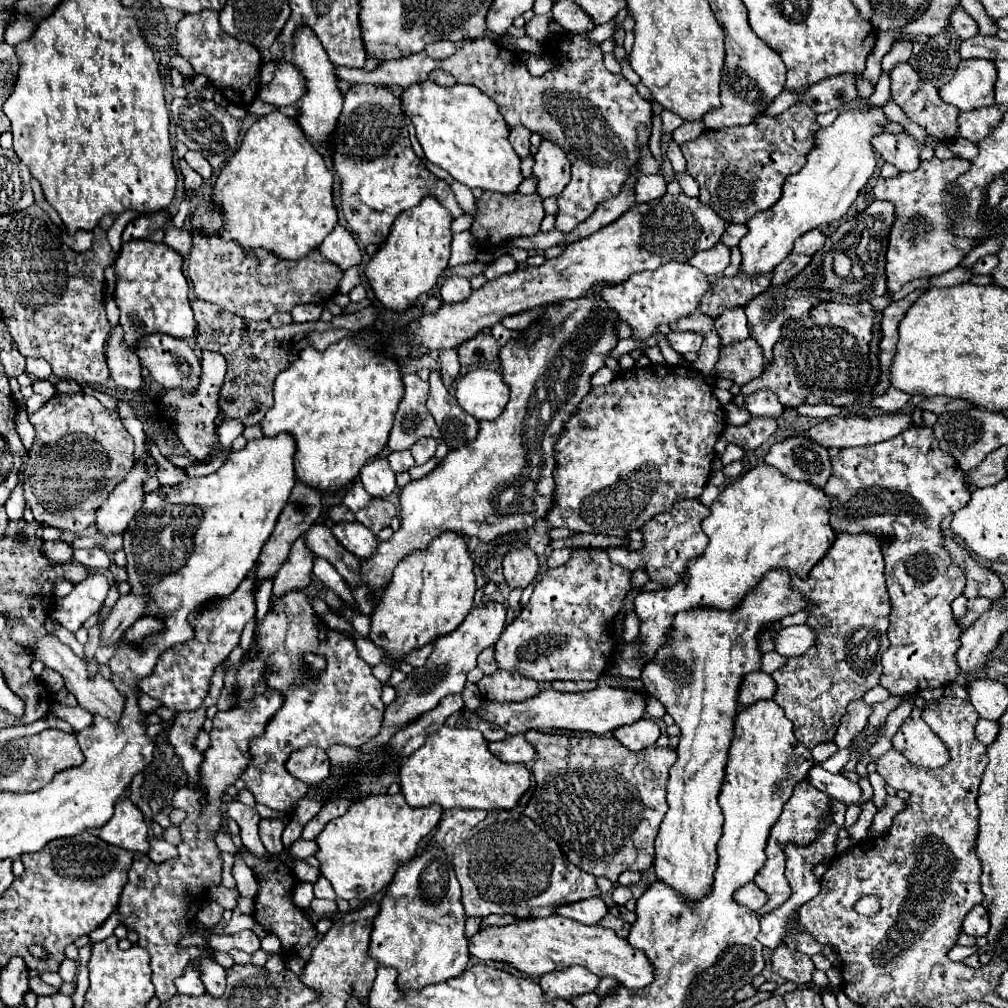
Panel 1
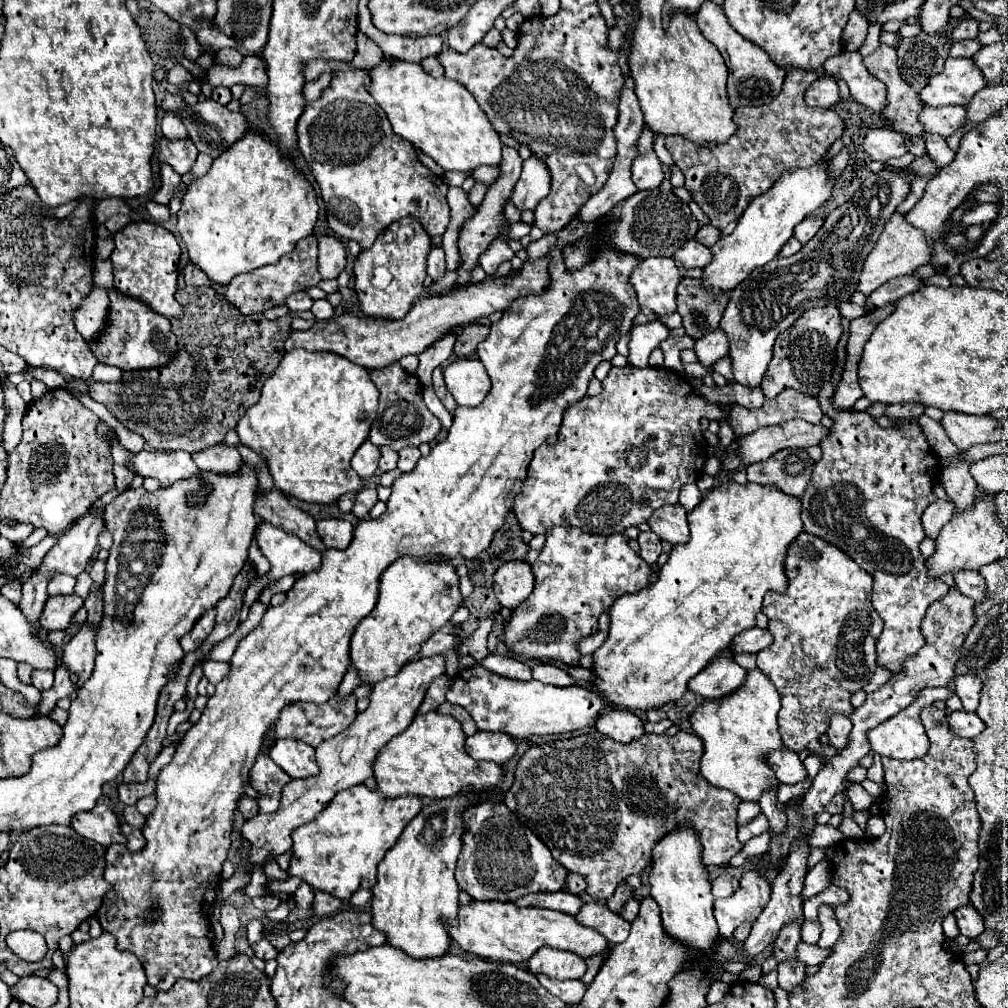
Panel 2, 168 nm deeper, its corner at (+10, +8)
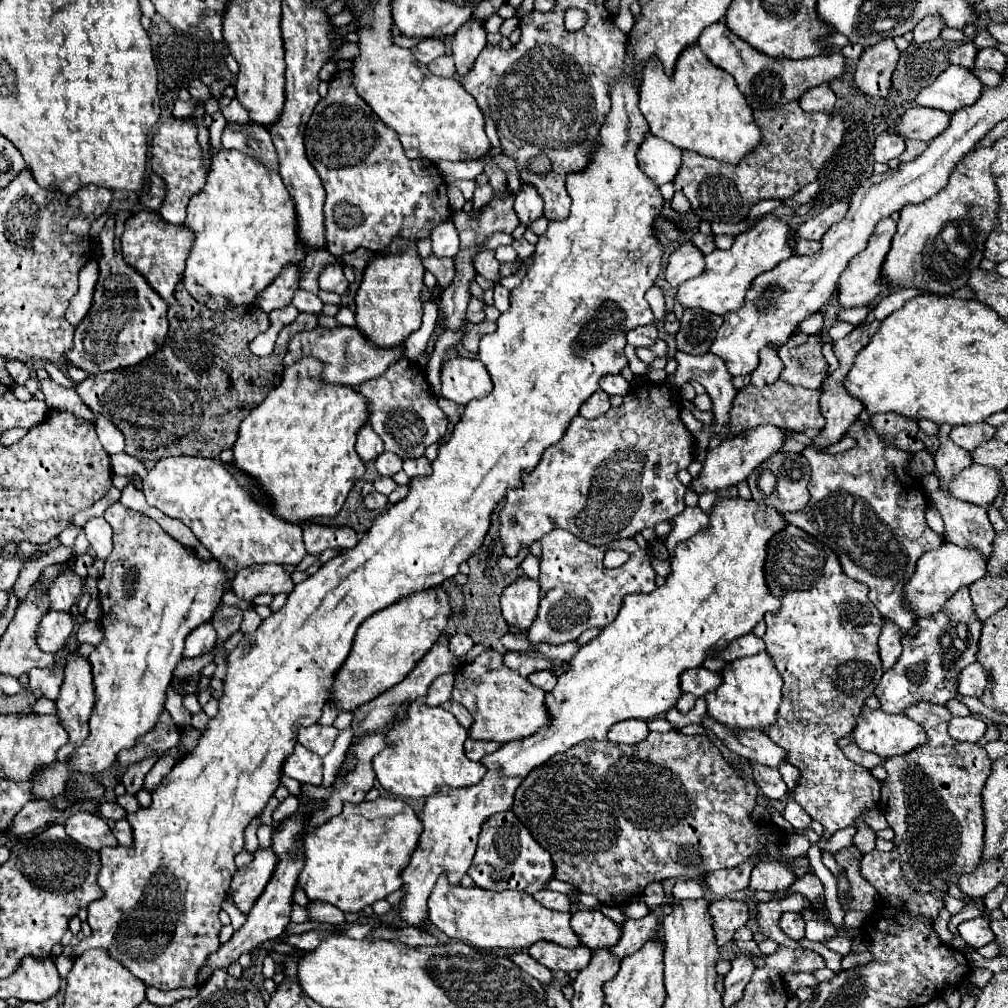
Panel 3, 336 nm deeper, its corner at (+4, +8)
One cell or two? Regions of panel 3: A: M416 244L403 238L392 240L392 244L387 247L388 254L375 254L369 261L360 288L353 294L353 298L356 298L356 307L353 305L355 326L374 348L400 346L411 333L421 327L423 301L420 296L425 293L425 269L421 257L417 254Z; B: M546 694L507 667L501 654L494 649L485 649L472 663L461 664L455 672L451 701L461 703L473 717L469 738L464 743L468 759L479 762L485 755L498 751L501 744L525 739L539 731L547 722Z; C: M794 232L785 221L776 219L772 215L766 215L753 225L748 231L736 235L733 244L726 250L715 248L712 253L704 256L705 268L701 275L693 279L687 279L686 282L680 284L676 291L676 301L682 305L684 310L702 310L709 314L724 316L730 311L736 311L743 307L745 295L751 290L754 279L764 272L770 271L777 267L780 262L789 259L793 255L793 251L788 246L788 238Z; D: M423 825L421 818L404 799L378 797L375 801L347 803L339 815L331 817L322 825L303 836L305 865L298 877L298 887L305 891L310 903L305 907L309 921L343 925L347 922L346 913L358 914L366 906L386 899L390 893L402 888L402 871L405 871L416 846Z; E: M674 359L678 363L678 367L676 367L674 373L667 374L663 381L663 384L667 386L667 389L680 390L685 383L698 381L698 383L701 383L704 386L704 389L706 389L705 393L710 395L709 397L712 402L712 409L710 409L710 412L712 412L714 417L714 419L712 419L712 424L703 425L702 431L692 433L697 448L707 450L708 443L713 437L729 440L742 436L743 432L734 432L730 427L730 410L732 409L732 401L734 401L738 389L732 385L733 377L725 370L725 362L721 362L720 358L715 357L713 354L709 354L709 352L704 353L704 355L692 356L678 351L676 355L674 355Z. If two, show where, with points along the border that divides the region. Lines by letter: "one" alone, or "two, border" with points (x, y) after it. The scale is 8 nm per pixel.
A: one
B: two, border (469, 738), (485, 740), (501, 743)
C: one
D: two, border (310, 902), (328, 902), (337, 906), (345, 913)
E: one

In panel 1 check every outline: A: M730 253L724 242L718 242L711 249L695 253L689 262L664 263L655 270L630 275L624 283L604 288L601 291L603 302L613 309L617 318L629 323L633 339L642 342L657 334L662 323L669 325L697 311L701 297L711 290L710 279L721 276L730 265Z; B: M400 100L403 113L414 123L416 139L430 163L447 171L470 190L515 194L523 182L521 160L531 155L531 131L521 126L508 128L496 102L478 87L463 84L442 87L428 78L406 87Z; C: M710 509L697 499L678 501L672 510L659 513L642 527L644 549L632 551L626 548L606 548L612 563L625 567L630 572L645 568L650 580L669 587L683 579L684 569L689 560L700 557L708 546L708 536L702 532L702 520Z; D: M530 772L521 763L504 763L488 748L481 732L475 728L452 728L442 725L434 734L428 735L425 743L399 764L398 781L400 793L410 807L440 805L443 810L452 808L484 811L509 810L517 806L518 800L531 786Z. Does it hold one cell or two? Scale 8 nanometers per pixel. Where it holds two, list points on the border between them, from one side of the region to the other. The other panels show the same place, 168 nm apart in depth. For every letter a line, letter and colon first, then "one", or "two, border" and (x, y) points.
A: two, border (689, 262), (691, 266), (695, 266), (710, 278)
B: two, border (511, 128), (508, 135), (509, 143), (521, 159)
C: one
D: one

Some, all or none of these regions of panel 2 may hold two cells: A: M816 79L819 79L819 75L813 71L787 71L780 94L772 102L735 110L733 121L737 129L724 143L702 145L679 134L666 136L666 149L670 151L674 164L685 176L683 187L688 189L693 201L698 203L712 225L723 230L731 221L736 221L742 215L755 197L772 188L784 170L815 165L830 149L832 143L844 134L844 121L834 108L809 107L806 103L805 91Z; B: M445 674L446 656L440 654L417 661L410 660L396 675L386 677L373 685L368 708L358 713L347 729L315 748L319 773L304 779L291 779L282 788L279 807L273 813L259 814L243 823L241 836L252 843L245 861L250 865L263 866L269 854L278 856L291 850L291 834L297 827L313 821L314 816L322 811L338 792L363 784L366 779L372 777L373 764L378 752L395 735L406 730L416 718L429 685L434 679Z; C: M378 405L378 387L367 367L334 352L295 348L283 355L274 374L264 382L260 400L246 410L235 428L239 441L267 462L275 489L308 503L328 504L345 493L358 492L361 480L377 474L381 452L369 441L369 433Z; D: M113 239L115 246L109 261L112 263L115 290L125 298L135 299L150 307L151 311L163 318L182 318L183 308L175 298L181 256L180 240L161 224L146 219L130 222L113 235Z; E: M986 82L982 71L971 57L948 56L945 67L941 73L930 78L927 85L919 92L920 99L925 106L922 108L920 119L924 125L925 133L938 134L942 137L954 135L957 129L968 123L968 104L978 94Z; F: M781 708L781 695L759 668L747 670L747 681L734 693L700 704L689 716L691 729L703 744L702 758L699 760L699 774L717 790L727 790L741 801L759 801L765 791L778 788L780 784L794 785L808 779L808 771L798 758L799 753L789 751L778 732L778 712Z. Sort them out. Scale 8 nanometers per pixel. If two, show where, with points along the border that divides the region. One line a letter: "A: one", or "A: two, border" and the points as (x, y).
A: one
B: one
C: two, border (368, 440), (363, 442), (354, 451), (350, 460), (351, 468), (361, 479)
D: one
E: two, border (925, 106), (935, 107), (950, 104), (966, 106)
F: two, border (786, 750), (775, 750), (767, 758), (773, 773), (781, 782)

